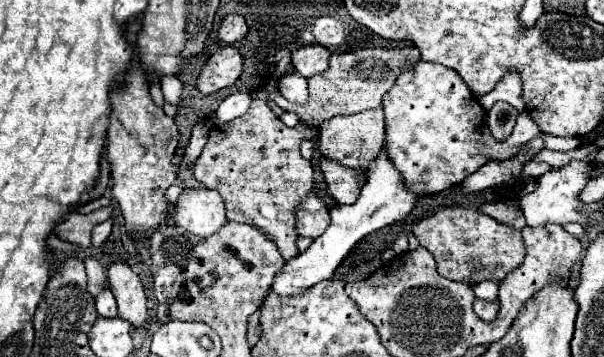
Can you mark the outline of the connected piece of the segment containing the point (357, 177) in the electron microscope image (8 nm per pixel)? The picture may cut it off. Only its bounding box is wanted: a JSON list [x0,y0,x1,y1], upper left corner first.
[320,157,364,205]

